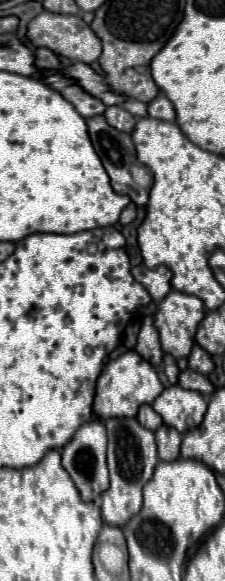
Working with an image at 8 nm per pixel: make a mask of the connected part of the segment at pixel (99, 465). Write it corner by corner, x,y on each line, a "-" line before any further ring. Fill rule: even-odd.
90,420
84,426
80,426
80,430
72,438
72,442
68,442
68,446
62,448
62,466
70,474
76,488
80,490
84,502
96,502
100,498
100,494
108,488
108,468
106,468
104,446
106,446
104,422

